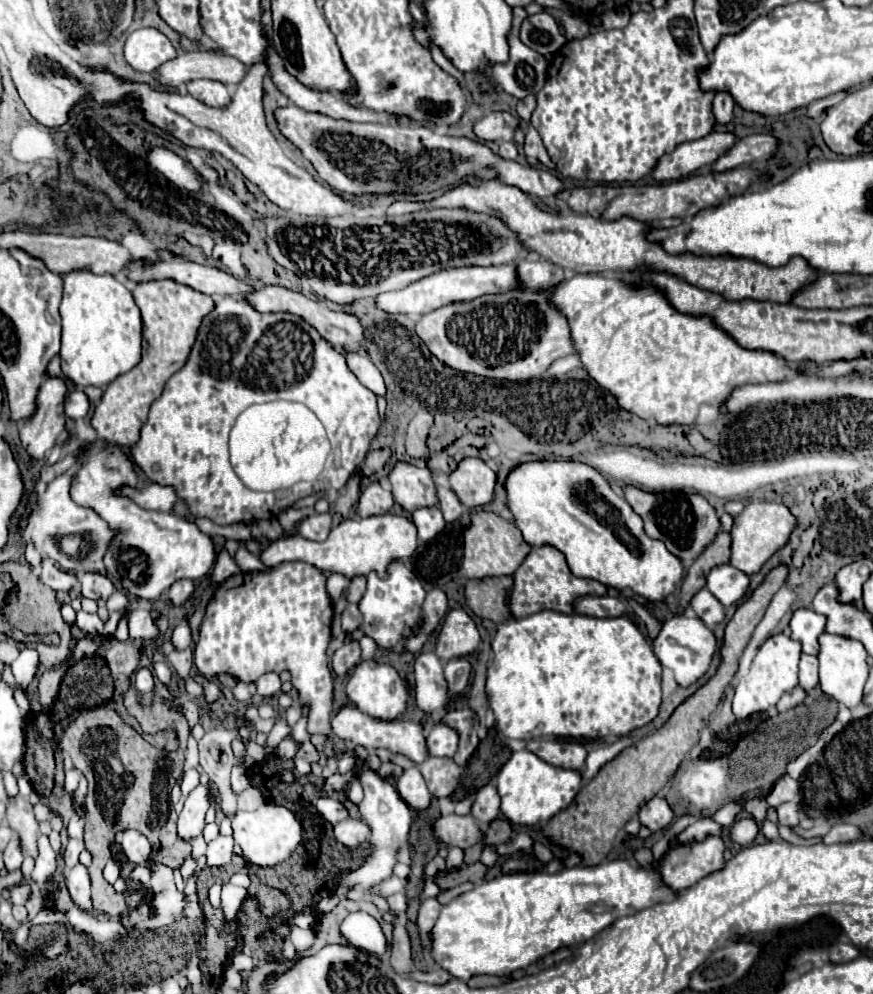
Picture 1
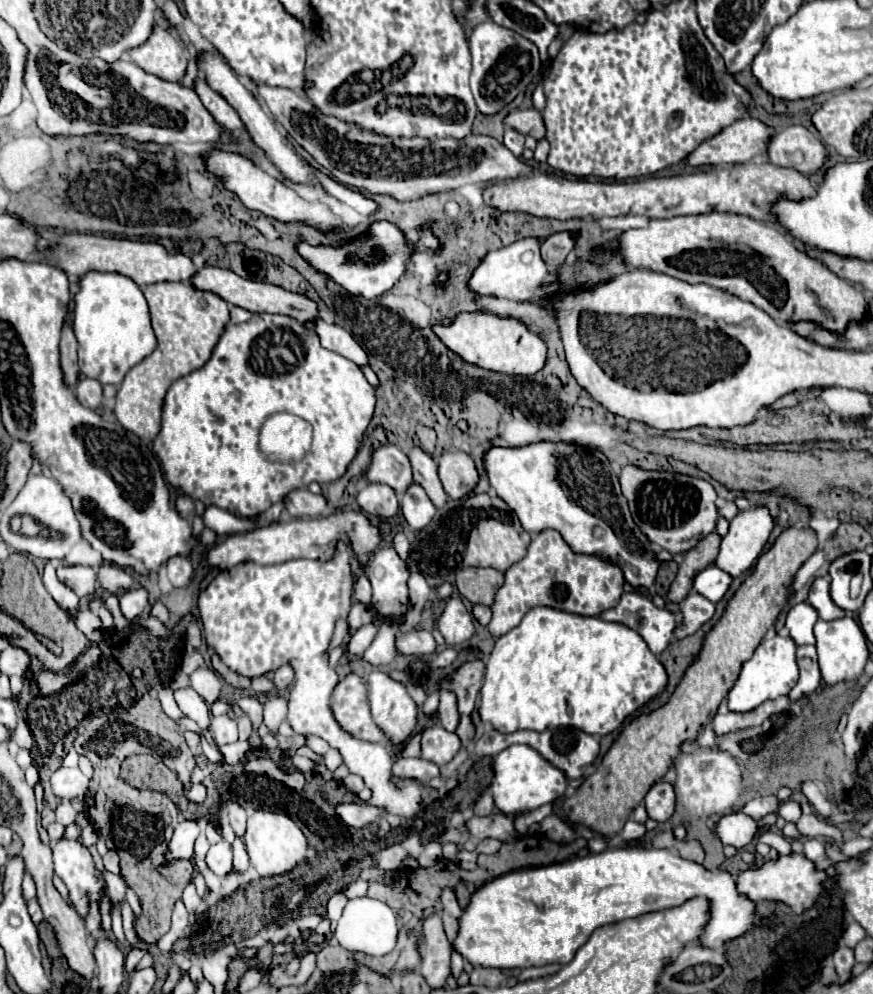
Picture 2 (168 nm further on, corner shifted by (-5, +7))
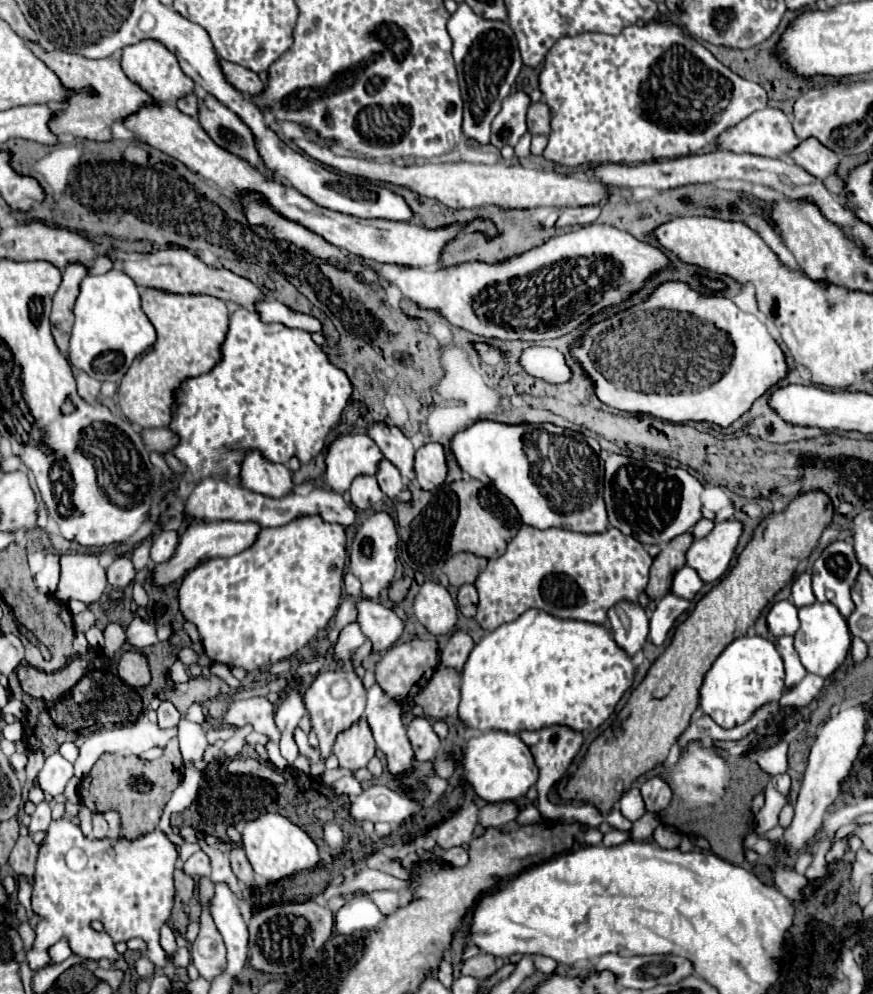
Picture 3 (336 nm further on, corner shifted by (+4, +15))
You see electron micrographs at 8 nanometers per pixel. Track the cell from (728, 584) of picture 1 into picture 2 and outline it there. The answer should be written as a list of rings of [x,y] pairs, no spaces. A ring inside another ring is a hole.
[[[706,568],[702,570],[696,578],[694,578],[694,590],[702,596],[706,596],[708,600],[712,600],[714,604],[722,600],[722,596],[726,594],[726,590],[732,584],[732,576],[728,572],[722,572],[720,568]]]

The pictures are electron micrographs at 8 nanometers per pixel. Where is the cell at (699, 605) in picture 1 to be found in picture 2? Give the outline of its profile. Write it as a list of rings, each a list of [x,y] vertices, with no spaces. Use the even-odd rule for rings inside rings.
[[[690,592],[686,600],[680,604],[682,608],[682,624],[676,628],[676,638],[684,638],[686,634],[696,632],[704,622],[714,616],[716,606],[706,600],[706,596],[698,596],[698,592]]]

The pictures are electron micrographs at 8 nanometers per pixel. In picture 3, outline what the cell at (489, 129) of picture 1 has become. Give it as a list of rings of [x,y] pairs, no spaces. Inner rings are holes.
[[[537,102],[529,106],[527,112],[527,124],[529,124],[529,134],[549,134],[551,128],[551,112],[545,102]]]

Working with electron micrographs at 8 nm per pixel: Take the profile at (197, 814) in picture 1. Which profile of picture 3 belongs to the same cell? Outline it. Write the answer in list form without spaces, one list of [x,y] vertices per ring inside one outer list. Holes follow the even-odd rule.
[[[61,818],[61,820],[57,820],[57,822],[51,822],[45,840],[43,840],[41,846],[39,846],[39,856],[37,856],[37,866],[35,866],[35,884],[33,884],[33,896],[31,896],[31,910],[39,916],[39,924],[37,924],[37,928],[35,928],[35,930],[37,930],[37,938],[35,938],[33,950],[27,952],[27,964],[29,964],[29,968],[31,968],[33,972],[39,970],[39,968],[45,968],[45,966],[49,964],[49,960],[51,960],[51,958],[47,956],[49,946],[53,946],[55,942],[59,942],[61,938],[65,938],[65,940],[69,942],[73,954],[81,956],[81,938],[83,938],[83,934],[89,930],[89,924],[91,924],[93,920],[99,920],[99,922],[103,924],[103,930],[113,938],[113,942],[127,942],[127,940],[131,940],[131,938],[143,938],[143,940],[147,942],[147,956],[151,958],[151,962],[153,962],[155,966],[163,968],[163,966],[171,964],[171,962],[173,962],[173,956],[169,958],[169,956],[165,954],[165,950],[159,946],[159,928],[161,928],[161,924],[165,924],[165,922],[169,920],[171,908],[173,908],[173,898],[175,898],[173,870],[175,870],[175,862],[177,862],[177,848],[175,848],[175,844],[171,844],[171,842],[167,840],[167,836],[165,836],[161,830],[155,830],[155,832],[149,832],[149,834],[145,834],[145,836],[139,836],[137,840],[127,840],[127,838],[121,838],[121,836],[115,838],[115,840],[111,840],[109,836],[105,836],[105,838],[101,838],[101,840],[89,840],[89,838],[83,836],[79,824],[77,824],[77,822],[71,822],[69,818]]]

